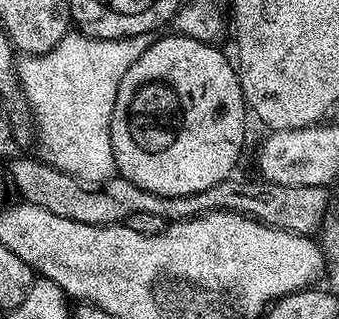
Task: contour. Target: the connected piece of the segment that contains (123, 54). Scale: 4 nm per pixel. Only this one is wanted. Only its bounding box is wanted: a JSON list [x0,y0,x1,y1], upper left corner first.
[18,34,152,182]

